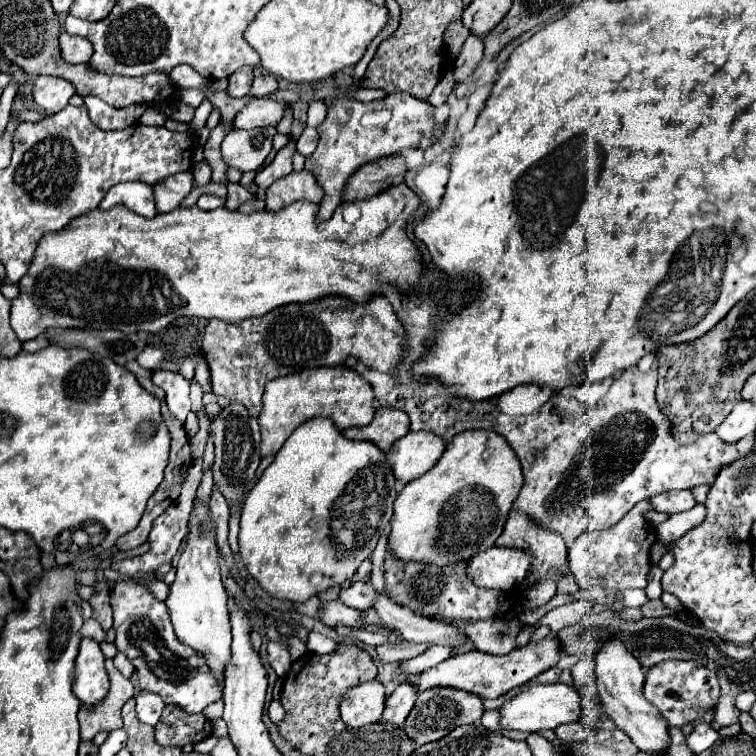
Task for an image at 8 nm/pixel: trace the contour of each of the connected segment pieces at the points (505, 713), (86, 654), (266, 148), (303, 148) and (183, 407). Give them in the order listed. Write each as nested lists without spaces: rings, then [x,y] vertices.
[[[552,683],[552,685],[534,685],[514,699],[510,699],[500,709],[500,727],[502,729],[516,729],[526,733],[538,733],[544,729],[556,729],[564,723],[574,723],[582,715],[582,697],[574,685]]]
[[[84,637],[76,657],[76,685],[74,693],[84,705],[94,705],[108,693],[108,673],[104,667],[104,653],[94,639]]]
[[[276,127],[266,129],[232,129],[222,141],[222,159],[228,167],[238,171],[256,171],[272,151],[272,137]]]
[[[306,127],[306,129],[302,131],[302,135],[300,135],[298,143],[296,143],[296,149],[298,149],[298,153],[300,153],[300,155],[308,157],[308,155],[316,149],[317,143],[318,131],[316,131],[316,129],[312,129],[312,127]]]
[[[154,371],[152,381],[166,391],[166,403],[170,413],[184,423],[186,415],[190,413],[190,383],[180,373],[172,371]]]

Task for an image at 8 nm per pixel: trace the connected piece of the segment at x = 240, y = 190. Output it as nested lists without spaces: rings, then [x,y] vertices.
[[[230,183],[228,185],[228,197],[226,197],[226,209],[234,211],[240,205],[244,205],[246,201],[252,201],[252,199],[256,199],[256,195],[250,193],[246,187],[242,187],[238,183]]]

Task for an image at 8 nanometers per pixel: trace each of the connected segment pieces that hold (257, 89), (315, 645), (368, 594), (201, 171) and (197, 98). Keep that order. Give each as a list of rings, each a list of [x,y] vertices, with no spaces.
[[[262,75],[262,77],[256,77],[252,81],[252,87],[250,87],[250,95],[252,97],[266,97],[268,93],[276,91],[278,89],[278,83],[272,75]]]
[[[314,629],[308,633],[306,645],[308,645],[308,651],[312,651],[312,653],[330,653],[332,649],[336,649],[334,639],[330,639],[330,637],[314,631]]]
[[[356,581],[356,583],[352,583],[348,589],[340,589],[338,599],[340,599],[342,603],[346,603],[348,607],[368,609],[368,607],[372,607],[372,587]]]
[[[200,161],[198,165],[194,165],[192,173],[194,173],[196,185],[206,185],[206,183],[210,183],[210,165],[208,165],[206,161]]]
[[[184,89],[182,91],[182,101],[192,105],[194,109],[204,101],[204,93],[202,91],[196,91],[196,89]]]

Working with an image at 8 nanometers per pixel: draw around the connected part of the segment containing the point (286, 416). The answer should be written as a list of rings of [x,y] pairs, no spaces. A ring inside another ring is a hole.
[[[344,365],[316,367],[272,379],[266,383],[262,405],[264,409],[258,417],[262,431],[262,457],[278,453],[290,433],[312,417],[330,417],[338,429],[348,429],[354,425],[368,425],[376,411],[372,385],[358,371],[346,369]]]

